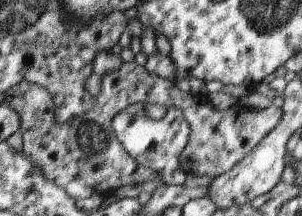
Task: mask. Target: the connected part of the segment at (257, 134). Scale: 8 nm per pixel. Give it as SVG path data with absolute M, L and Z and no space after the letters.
M178 89L178 109L185 115L189 124L189 139L178 157L178 167L184 175L208 175L216 177L230 171L238 161L246 157L246 153L276 125L281 108L275 105L264 109L250 109L233 104L228 109L217 110L210 105L205 96L185 93Z

